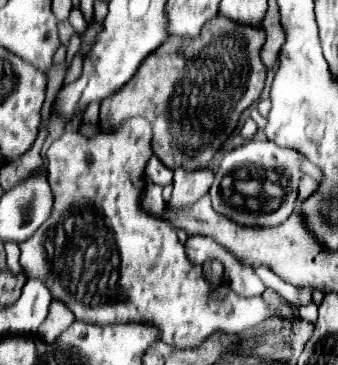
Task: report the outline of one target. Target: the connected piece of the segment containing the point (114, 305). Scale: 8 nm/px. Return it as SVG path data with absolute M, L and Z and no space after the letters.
M128 118L122 124L116 126L116 130L112 132L96 132L94 136L84 136L82 132L78 132L76 128L68 128L56 142L52 142L52 146L46 152L46 168L48 168L48 182L52 186L54 192L54 204L52 204L52 212L50 218L34 232L34 236L30 236L30 240L20 242L20 264L26 272L28 278L38 278L46 284L46 288L52 292L52 296L56 300L62 300L76 316L76 320L82 322L96 322L96 324L116 324L116 322L146 322L146 324L154 324L160 330L160 340L166 342L172 348L196 348L206 336L210 336L216 330L228 332L228 334L238 334L242 330L248 330L252 326L256 326L258 322L262 322L264 318L268 318L272 312L268 310L268 306L264 304L264 300L260 300L258 296L254 298L242 298L238 294L228 294L224 300L210 300L210 284L206 282L204 274L202 274L202 266L194 264L188 260L186 256L186 248L184 244L178 240L176 236L176 228L170 228L170 224L166 224L166 220L158 218L158 216L150 216L142 204L142 192L146 188L144 182L144 166L148 162L148 158L152 156L150 150L150 140L152 140L152 128L144 118Z

